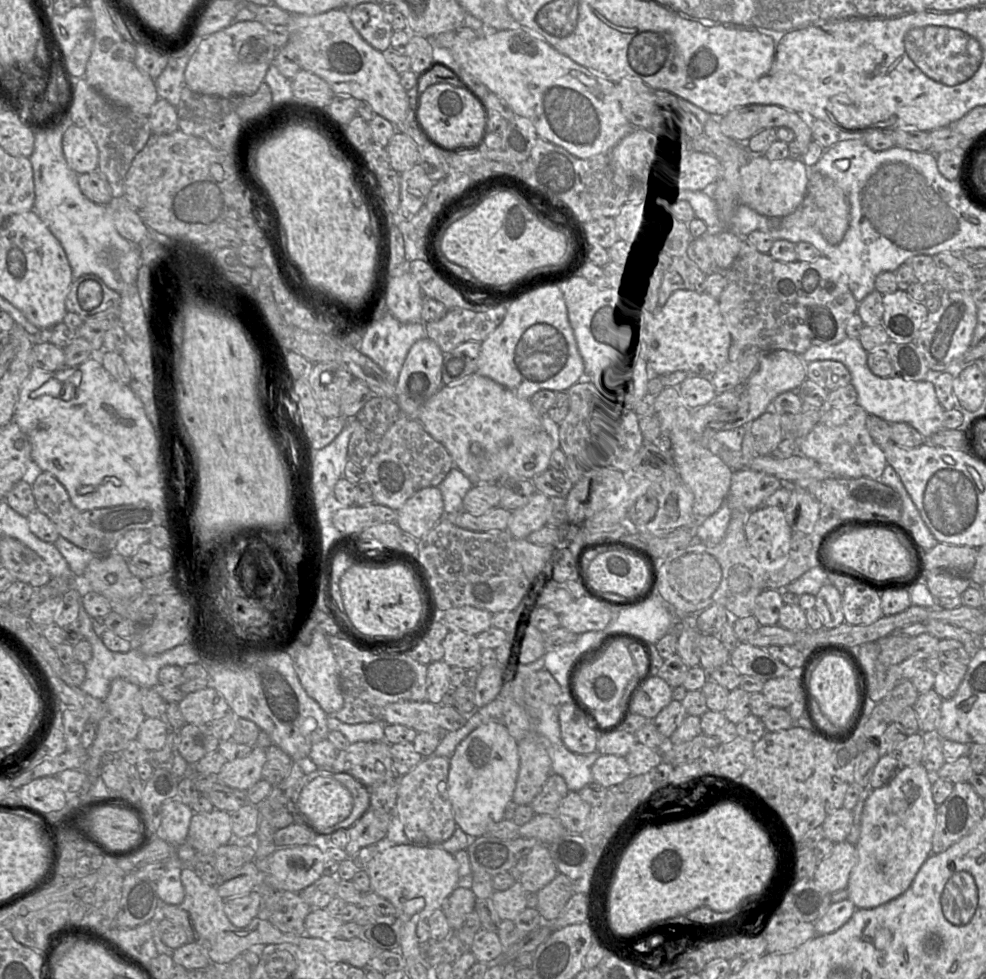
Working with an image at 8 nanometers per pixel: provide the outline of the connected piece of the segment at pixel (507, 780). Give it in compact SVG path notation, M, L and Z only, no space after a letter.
M495 722L485 723L458 744L449 761L448 796L457 827L471 838L483 836L503 819L506 806L513 800L519 771L518 741L510 735L504 725Z

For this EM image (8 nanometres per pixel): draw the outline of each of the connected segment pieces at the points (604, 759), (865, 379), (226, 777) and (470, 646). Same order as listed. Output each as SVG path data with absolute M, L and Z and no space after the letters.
M600 755L592 766L593 781L605 788L620 784L631 775L626 757Z
M846 337L834 345L810 347L802 356L807 364L812 361L834 360L841 362L850 372L851 384L857 392L857 403L868 414L875 415L890 424L904 422L914 427L924 439L929 439L943 428L944 408L940 404L931 379L905 380L899 376L881 378L872 373L867 364L867 351L857 338Z
M255 745L244 758L226 761L218 773L218 783L240 791L247 791L262 779L266 750Z
M449 631L442 641L443 661L450 667L457 666L465 670L479 668L480 646L475 635L463 631Z

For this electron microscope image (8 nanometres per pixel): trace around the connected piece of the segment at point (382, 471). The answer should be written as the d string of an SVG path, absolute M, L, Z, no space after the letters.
M401 413L382 437L377 454L364 468L363 481L369 485L375 504L398 511L417 491L438 487L453 467L446 448L424 430L418 419Z

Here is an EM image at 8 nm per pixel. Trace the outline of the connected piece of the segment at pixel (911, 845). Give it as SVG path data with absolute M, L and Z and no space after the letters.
M922 764L906 766L884 786L870 790L855 845L857 863L846 888L856 909L876 908L902 895L932 854L938 807L932 796L934 776Z

